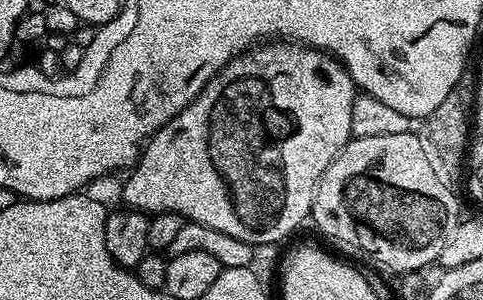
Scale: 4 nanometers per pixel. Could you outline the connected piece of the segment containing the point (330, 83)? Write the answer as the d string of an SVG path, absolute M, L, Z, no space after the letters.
M273 39L268 43L258 43L251 49L246 49L240 57L233 57L209 80L207 87L196 99L177 117L172 117L162 129L158 129L145 142L140 157L132 166L129 178L121 189L121 197L126 206L138 209L140 213L152 215L155 213L177 213L186 222L194 221L207 227L215 227L215 231L223 231L223 235L235 235L235 239L243 239L243 243L254 247L273 245L284 239L288 233L293 233L312 214L313 196L321 176L327 167L339 155L339 151L353 137L352 107L358 97L359 90L354 85L351 75L344 65L333 56L320 49L311 49L300 43L290 43L285 39Z

